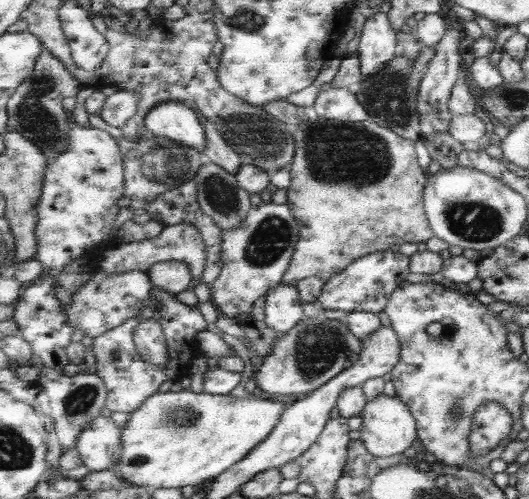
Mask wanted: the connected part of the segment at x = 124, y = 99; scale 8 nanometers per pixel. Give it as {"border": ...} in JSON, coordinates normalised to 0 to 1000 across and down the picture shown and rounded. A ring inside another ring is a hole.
{"border":[[[223,180],[202,194],[189,232],[198,246],[229,261],[259,228],[263,202],[257,180]]]}

